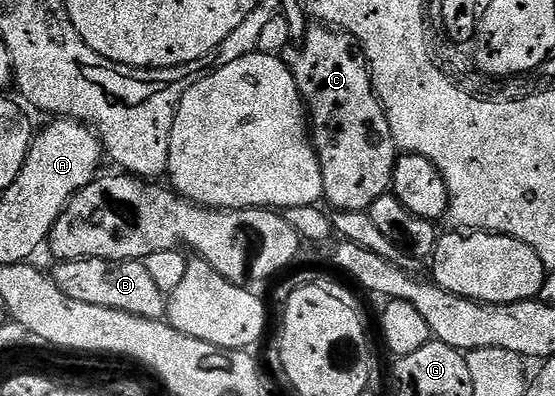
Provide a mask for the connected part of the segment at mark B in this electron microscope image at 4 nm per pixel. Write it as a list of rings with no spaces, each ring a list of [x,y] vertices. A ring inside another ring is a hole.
[[[64,260],[53,266],[52,278],[60,290],[64,290],[68,298],[76,298],[76,302],[88,302],[149,320],[161,320],[167,315],[167,293],[156,286],[141,260]]]

